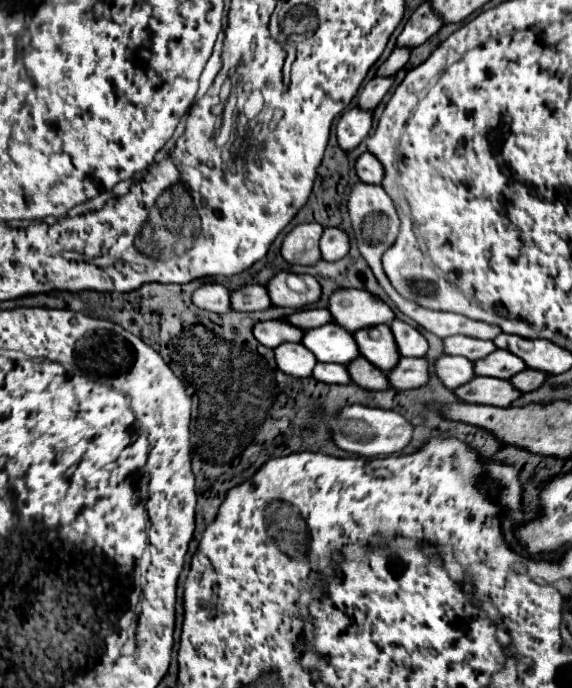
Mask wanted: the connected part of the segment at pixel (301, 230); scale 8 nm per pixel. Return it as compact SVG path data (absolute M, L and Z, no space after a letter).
M318 222L312 224L298 224L282 244L282 256L288 264L316 264L320 262L320 238L324 226Z

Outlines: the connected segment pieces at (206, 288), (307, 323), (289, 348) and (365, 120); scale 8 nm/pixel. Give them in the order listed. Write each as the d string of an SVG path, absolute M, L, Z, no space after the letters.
M204 284L192 294L192 300L198 308L208 312L224 314L232 310L232 292L224 284Z
M312 308L312 310L300 310L288 316L288 320L292 324L302 324L302 330L310 330L310 328L318 328L332 322L332 314L328 308Z
M280 344L276 350L276 362L280 366L280 370L292 374L292 376L310 376L314 366L316 366L316 356L312 352L308 352L308 348L304 344Z
M354 106L352 110L344 112L336 128L340 148L354 150L368 136L372 128L372 118L374 110L362 110L360 106Z

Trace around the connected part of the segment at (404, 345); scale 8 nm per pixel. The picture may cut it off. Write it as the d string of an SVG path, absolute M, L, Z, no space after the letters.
M394 320L390 328L396 336L396 344L402 356L424 356L428 352L428 340L414 326L402 320Z

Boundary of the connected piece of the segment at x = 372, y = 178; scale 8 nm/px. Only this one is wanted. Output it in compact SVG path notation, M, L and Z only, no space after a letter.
M366 152L358 158L356 162L356 172L360 176L362 182L368 182L368 184L380 184L382 178L384 178L384 166L380 160L376 160L374 154Z

